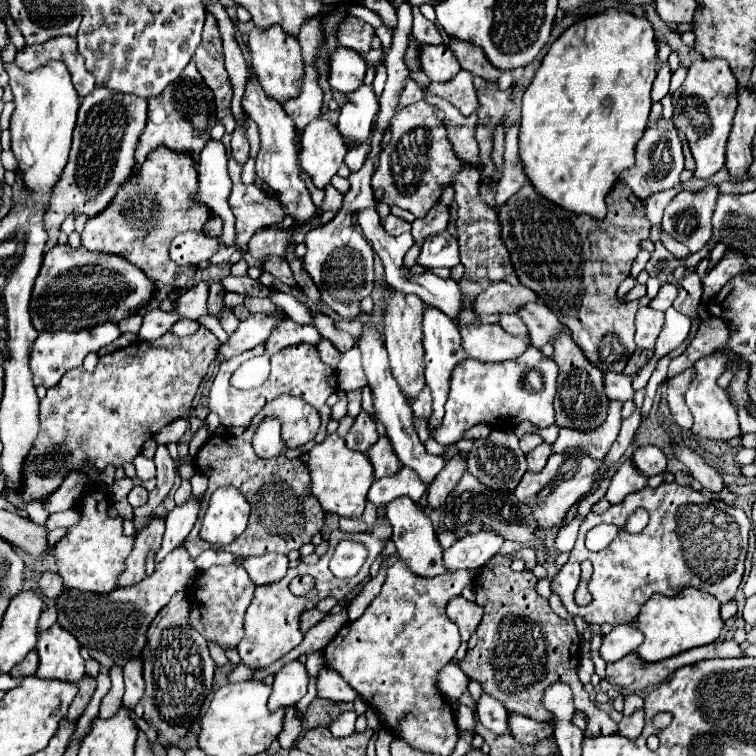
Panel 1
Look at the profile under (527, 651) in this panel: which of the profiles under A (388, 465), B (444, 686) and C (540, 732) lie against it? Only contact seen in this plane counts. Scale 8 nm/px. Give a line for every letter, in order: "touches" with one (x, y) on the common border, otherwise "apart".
A: apart
B: touches (462, 670)
C: touches (529, 717)

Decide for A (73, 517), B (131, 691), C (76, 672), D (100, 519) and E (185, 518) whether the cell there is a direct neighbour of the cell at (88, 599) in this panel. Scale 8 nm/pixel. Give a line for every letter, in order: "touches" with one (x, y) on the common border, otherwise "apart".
A: apart
B: touches (131, 659)
C: touches (69, 632)
D: touches (89, 591)
E: touches (169, 553)

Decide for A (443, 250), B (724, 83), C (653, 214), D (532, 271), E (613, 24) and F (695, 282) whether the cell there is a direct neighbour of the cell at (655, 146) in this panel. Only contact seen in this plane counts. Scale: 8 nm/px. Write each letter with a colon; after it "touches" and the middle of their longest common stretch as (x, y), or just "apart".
A: apart
B: touches (674, 124)
C: touches (661, 191)
D: touches (631, 190)
E: touches (635, 152)
F: apart

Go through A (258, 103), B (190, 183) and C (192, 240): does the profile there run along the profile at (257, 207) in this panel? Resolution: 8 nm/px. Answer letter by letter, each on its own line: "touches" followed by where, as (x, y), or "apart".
A: touches (281, 205)
B: apart
C: apart

